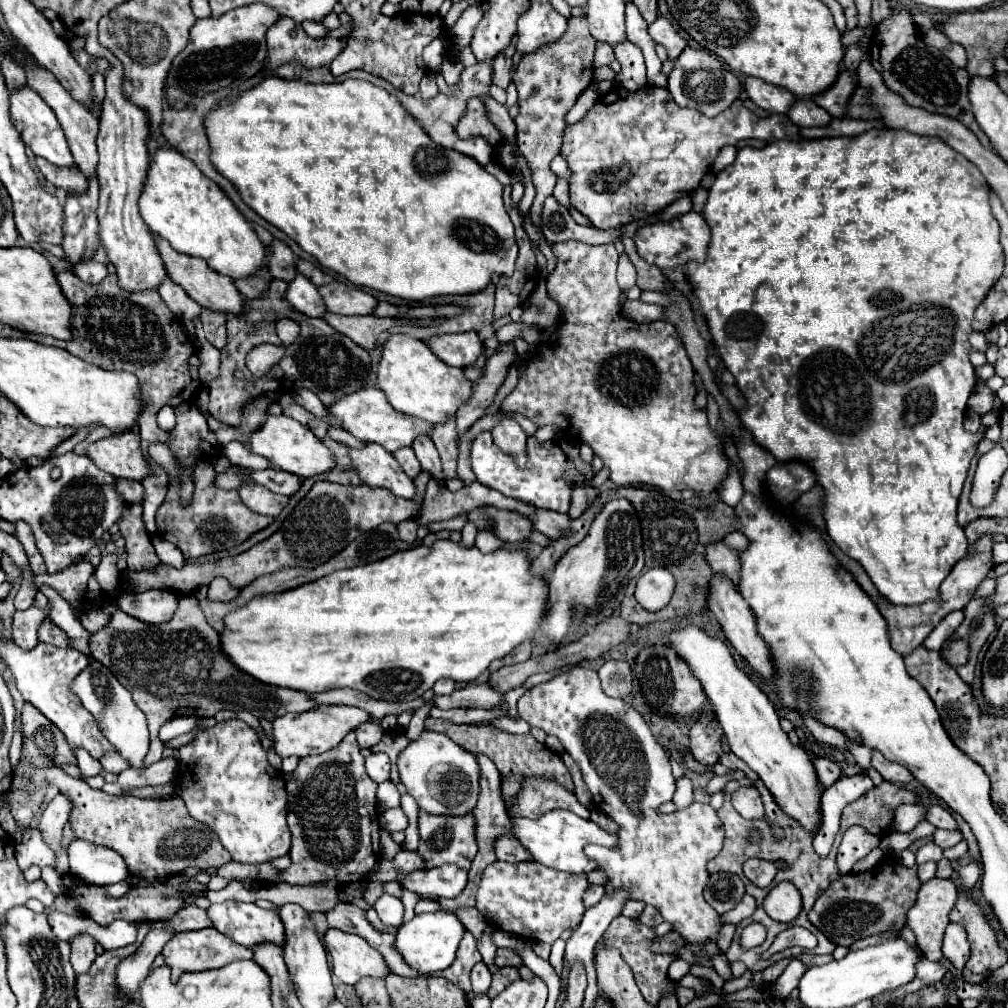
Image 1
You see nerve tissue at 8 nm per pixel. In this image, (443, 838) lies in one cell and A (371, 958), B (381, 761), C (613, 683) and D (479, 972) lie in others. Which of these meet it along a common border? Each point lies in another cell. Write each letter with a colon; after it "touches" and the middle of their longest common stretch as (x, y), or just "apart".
A: apart
B: apart
C: apart
D: apart

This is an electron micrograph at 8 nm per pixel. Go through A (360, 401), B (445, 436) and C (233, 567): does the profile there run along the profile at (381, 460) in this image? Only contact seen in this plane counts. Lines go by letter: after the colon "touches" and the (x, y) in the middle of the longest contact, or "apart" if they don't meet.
A: touches (380, 445)
B: apart
C: touches (394, 492)

